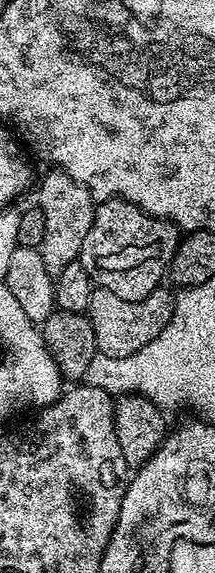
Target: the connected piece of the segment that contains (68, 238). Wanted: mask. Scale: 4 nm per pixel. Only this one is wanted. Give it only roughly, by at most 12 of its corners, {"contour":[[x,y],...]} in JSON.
{"contour":[[48,170],[39,246],[55,278],[79,261],[96,204],[65,172]]}

